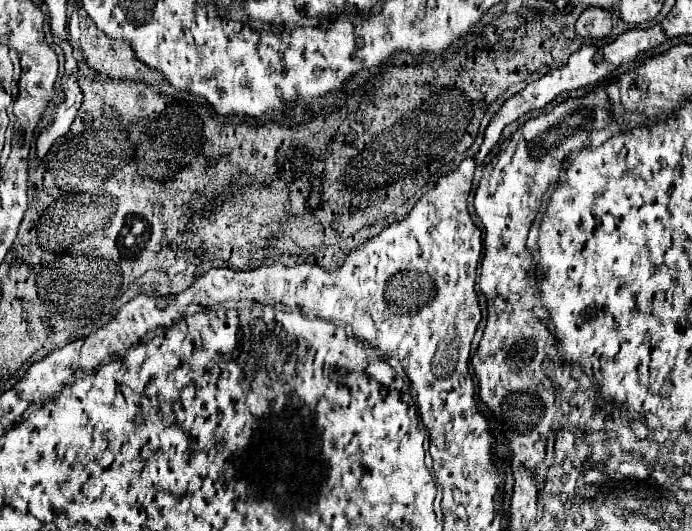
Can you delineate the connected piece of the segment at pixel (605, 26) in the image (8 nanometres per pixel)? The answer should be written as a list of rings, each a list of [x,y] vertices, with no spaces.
[[[587,8],[579,16],[575,30],[585,38],[607,38],[611,34],[611,12],[605,8]]]

